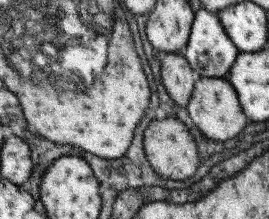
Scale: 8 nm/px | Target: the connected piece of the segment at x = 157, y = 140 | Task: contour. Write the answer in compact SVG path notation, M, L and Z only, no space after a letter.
M153 119L147 125L143 135L145 135L143 151L145 151L147 161L159 175L175 179L175 181L184 181L197 171L199 161L201 161L197 155L197 143L181 121L177 121L177 119Z

